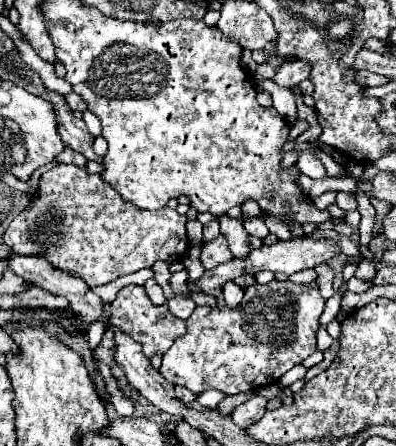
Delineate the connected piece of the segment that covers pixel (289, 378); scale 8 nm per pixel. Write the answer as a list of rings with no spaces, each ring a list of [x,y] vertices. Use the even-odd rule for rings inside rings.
[[[295,366],[295,368],[291,368],[281,380],[279,380],[279,384],[285,388],[285,386],[291,386],[295,380],[299,380],[299,378],[305,378],[305,372],[307,372],[307,368],[305,366]]]

